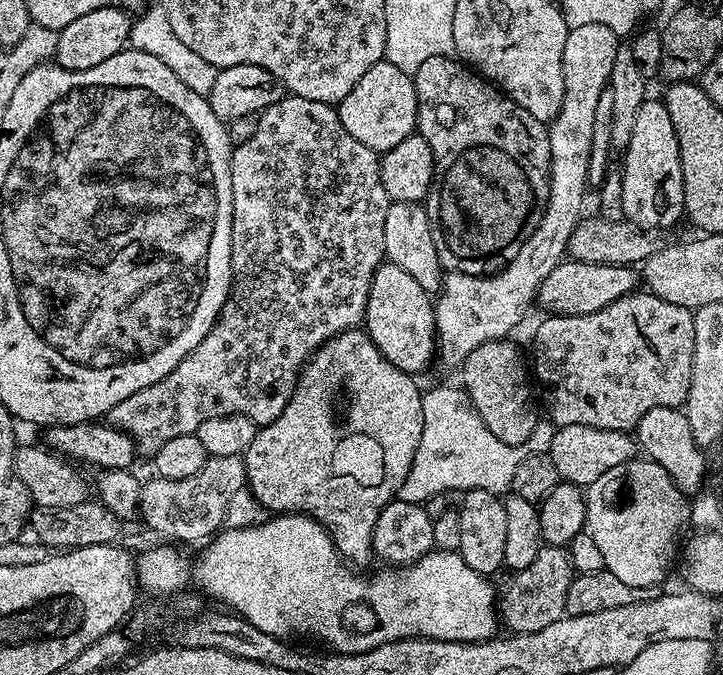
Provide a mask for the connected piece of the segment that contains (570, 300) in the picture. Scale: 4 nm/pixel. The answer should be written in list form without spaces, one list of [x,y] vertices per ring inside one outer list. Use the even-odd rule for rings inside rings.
[[[571,258],[565,259],[542,282],[538,293],[538,304],[548,314],[557,316],[577,316],[578,314],[594,314],[610,302],[627,296],[638,284],[638,272],[635,267],[622,264],[591,264]]]

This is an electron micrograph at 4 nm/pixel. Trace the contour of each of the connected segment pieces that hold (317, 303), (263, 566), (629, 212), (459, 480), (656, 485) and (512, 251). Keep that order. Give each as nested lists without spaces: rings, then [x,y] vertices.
[[[291,94],[281,95],[278,102],[274,102],[270,107],[265,108],[258,115],[258,130],[254,130],[254,135],[247,141],[233,147],[232,149],[232,165],[230,166],[230,186],[232,187],[232,290],[228,301],[222,306],[220,316],[214,322],[214,326],[206,334],[206,338],[202,338],[202,342],[198,342],[198,346],[186,358],[182,358],[182,362],[178,362],[178,366],[174,366],[174,370],[170,370],[170,374],[166,378],[162,378],[158,382],[154,382],[154,386],[146,386],[146,390],[138,390],[138,394],[130,394],[130,398],[122,398],[122,402],[118,402],[118,406],[114,406],[109,410],[106,417],[107,423],[112,427],[125,432],[132,443],[136,445],[136,451],[141,457],[155,457],[158,450],[162,450],[162,446],[166,446],[166,442],[170,442],[170,438],[182,438],[183,436],[191,436],[196,433],[198,426],[202,426],[202,422],[206,422],[210,418],[222,418],[223,416],[242,415],[249,416],[257,426],[263,426],[274,422],[274,418],[278,418],[278,414],[282,414],[282,410],[286,410],[286,406],[290,402],[290,398],[296,389],[296,382],[300,379],[301,371],[306,361],[311,357],[312,353],[320,347],[324,341],[330,339],[331,336],[338,336],[341,332],[346,332],[350,328],[355,328],[364,320],[364,311],[368,308],[368,295],[370,294],[370,286],[374,274],[380,268],[380,265],[385,263],[386,243],[385,243],[385,219],[386,212],[389,208],[390,201],[386,194],[385,187],[382,186],[382,174],[380,173],[381,157],[374,150],[370,150],[370,146],[362,146],[362,142],[358,142],[358,138],[354,138],[346,130],[346,126],[342,126],[340,121],[340,113],[333,105],[323,104],[322,102],[310,102],[310,98],[302,98],[301,96],[293,96]]]
[[[289,512],[268,519],[272,520],[261,519],[245,528],[225,527],[216,532],[207,541],[204,557],[196,564],[196,576],[204,587],[203,595],[229,604],[224,606],[258,626],[258,630],[281,638],[308,635],[312,640],[329,644],[327,647],[331,651],[342,654],[362,654],[395,640],[423,637],[446,642],[478,642],[497,635],[498,592],[492,589],[493,581],[489,577],[466,566],[459,551],[433,550],[411,564],[397,568],[384,566],[372,581],[368,581],[340,561],[341,549],[336,547],[327,528],[312,517]]]
[[[663,99],[645,100],[638,119],[634,121],[634,134],[630,134],[630,146],[623,149],[622,186],[618,189],[620,204],[624,207],[623,219],[638,224],[645,230],[672,228],[684,215],[684,183],[682,162],[678,150],[678,134],[674,134],[674,122],[670,122],[670,110]]]
[[[463,387],[432,388],[429,392],[427,389],[422,395],[422,438],[418,442],[410,474],[406,474],[406,482],[402,482],[400,487],[399,499],[423,504],[432,495],[463,494],[470,488],[481,488],[497,494],[507,493],[512,488],[514,470],[518,470],[518,462],[522,462],[522,458],[526,458],[532,452],[547,453],[555,433],[556,428],[551,419],[540,418],[526,443],[507,445],[506,442],[496,440],[494,434],[483,424],[482,418],[476,412],[471,398]]]
[[[633,458],[606,470],[602,478],[587,485],[586,499],[586,530],[602,553],[606,571],[626,586],[660,586],[672,559],[677,559],[680,531],[689,523],[689,497],[678,490],[670,474],[653,460]]]
[[[452,56],[426,58],[426,62],[422,62],[422,66],[418,66],[414,79],[416,93],[418,94],[416,132],[428,143],[434,158],[432,185],[428,188],[426,209],[441,266],[449,273],[462,276],[487,276],[493,272],[499,272],[504,265],[510,263],[518,254],[518,250],[524,245],[529,234],[536,229],[536,225],[544,217],[544,208],[548,204],[552,155],[550,154],[550,138],[548,137],[545,121],[534,118],[534,114],[530,114],[530,110],[522,110],[522,106],[515,104],[495,84],[485,80],[483,76],[469,68],[467,64]]]

